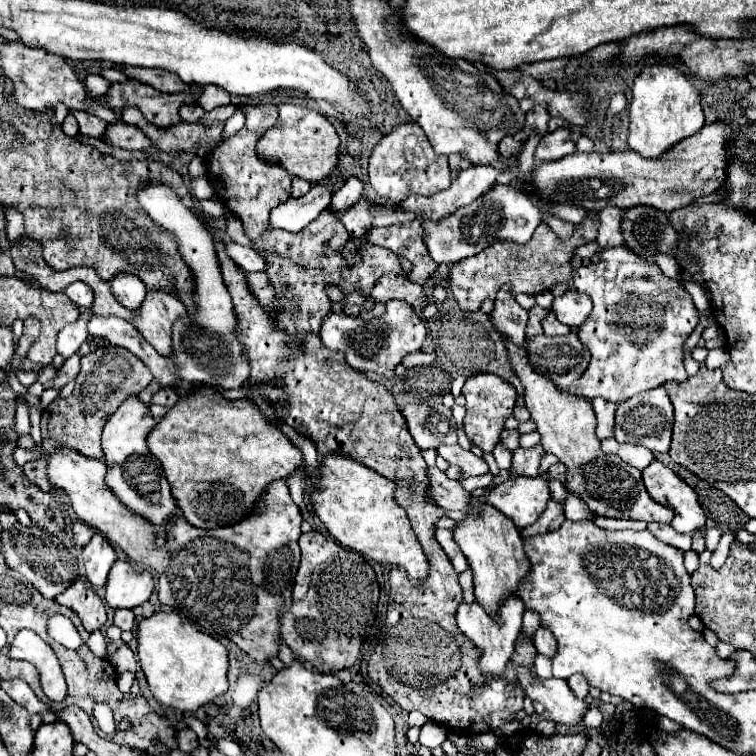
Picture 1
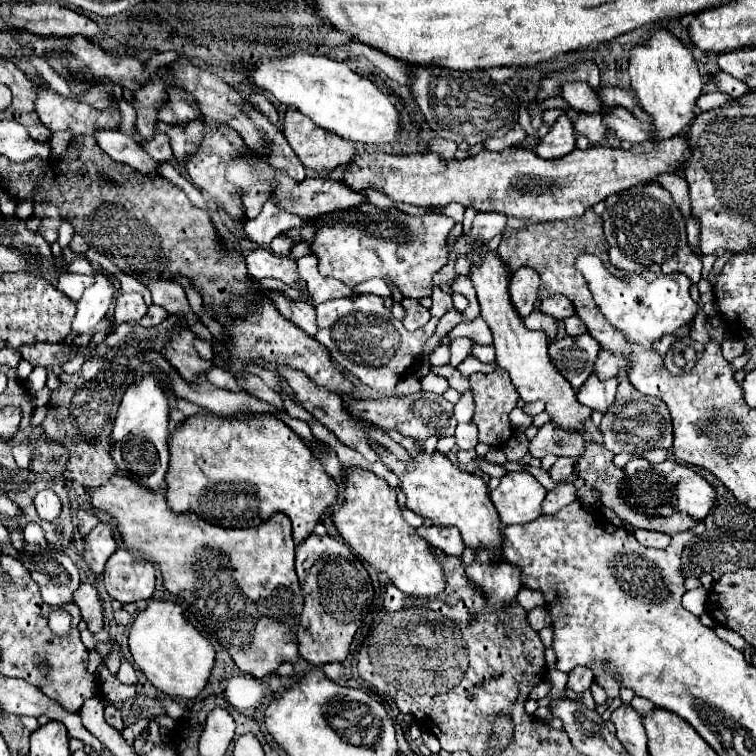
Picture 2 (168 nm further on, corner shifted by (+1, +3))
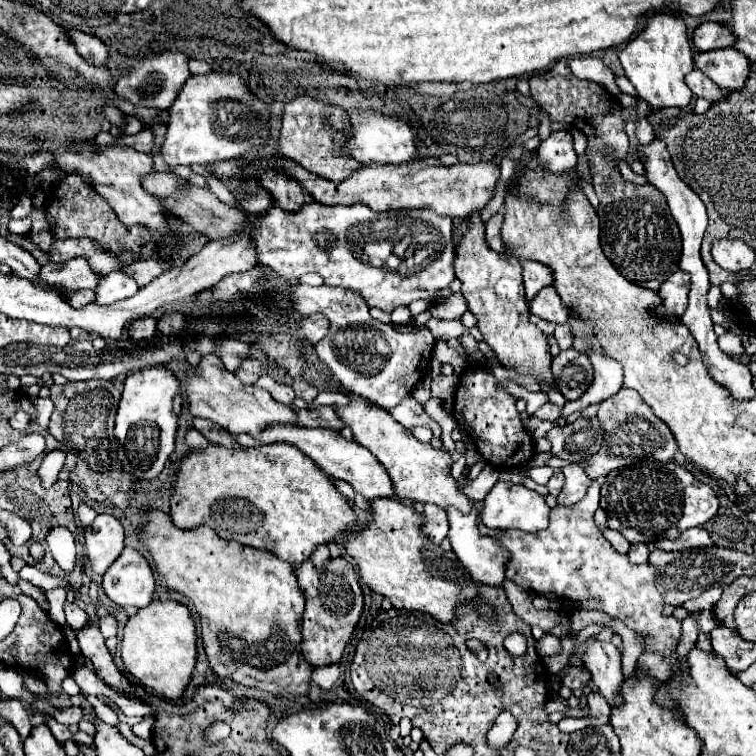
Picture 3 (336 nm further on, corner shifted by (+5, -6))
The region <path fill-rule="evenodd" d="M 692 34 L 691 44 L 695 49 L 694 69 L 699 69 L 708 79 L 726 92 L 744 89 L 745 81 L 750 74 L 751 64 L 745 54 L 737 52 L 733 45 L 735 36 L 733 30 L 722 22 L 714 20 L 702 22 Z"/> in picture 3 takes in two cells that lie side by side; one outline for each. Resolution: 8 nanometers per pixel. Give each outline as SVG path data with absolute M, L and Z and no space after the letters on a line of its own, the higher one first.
M702 22L694 31L691 44L698 52L733 47L735 43L733 30L728 29L722 22Z
M733 47L694 54L694 69L699 69L708 79L726 92L744 89L752 62Z

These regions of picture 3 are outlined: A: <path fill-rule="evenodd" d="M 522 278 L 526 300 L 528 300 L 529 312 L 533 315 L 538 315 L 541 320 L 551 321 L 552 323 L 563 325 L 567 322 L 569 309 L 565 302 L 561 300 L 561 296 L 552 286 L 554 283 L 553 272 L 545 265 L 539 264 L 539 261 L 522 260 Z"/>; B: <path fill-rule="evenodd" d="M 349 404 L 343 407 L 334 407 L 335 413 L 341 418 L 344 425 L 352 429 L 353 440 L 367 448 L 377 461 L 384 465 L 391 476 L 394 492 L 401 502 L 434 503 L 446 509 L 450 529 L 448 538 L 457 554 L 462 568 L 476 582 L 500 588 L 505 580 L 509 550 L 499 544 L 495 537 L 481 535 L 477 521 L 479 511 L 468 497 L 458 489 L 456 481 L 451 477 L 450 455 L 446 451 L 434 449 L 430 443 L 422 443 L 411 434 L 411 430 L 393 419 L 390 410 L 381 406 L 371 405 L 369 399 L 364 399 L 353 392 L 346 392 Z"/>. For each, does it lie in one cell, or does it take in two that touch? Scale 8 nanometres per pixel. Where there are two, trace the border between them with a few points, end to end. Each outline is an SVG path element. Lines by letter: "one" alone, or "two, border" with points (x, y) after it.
A: two, border (551, 286), (544, 286), (535, 296), (528, 300)
B: two, border (472, 503), (466, 512), (452, 505), (445, 508)

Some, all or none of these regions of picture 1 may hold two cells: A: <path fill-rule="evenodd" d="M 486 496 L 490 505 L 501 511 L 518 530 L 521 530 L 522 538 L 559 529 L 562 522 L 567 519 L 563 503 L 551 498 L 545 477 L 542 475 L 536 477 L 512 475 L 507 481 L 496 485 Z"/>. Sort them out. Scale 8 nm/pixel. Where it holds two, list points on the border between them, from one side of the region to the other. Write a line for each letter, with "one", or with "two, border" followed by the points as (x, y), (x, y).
A: two, border (551, 498), (545, 504), (543, 511), (537, 519), (521, 530)

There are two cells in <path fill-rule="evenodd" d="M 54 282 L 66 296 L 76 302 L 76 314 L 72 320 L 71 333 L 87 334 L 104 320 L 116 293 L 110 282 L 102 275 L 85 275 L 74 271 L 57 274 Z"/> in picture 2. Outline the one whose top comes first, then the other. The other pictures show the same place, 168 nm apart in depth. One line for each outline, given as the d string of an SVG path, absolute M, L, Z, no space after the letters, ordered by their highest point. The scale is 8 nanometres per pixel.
M65 271L64 274L57 274L54 282L66 296L74 302L78 302L86 288L90 288L95 281L94 275L85 275L74 271Z
M94 275L95 281L90 288L86 288L81 299L76 303L76 314L72 320L71 333L73 334L87 334L89 331L93 331L97 324L104 320L105 315L109 312L110 306L116 299L116 293L113 290L110 282L102 275Z

